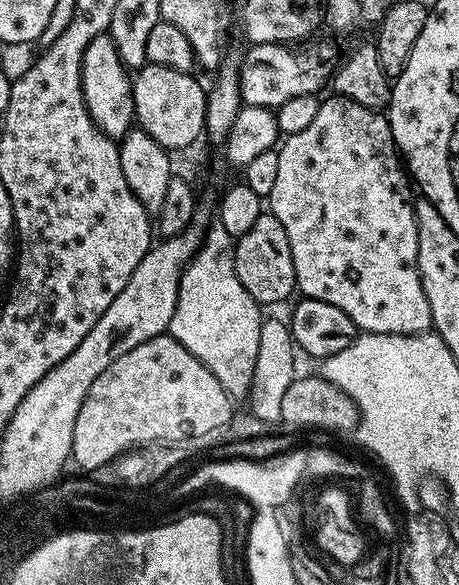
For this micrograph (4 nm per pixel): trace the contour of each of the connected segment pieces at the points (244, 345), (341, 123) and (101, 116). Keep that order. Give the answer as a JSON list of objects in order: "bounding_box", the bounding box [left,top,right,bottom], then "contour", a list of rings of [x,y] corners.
[{"bounding_box":[168,222,262,402],"contour":[[[219,222],[203,233],[200,251],[193,256],[180,278],[178,306],[174,306],[174,318],[170,318],[168,332],[179,344],[186,346],[186,350],[190,350],[214,378],[218,378],[233,401],[239,402],[249,395],[254,379],[262,308],[250,294],[246,294],[246,286],[238,282],[232,261],[233,247],[233,236],[226,234]]]},{"bounding_box":[266,94,432,336],"contour":[[[332,94],[329,100],[325,99],[321,103],[314,122],[310,122],[306,130],[287,137],[279,145],[278,175],[274,181],[274,190],[270,190],[266,200],[270,205],[272,215],[276,216],[278,222],[282,222],[282,226],[286,229],[286,238],[290,238],[290,254],[294,254],[296,287],[307,299],[330,302],[330,306],[338,306],[338,310],[344,311],[350,317],[350,322],[354,322],[357,329],[364,334],[373,332],[395,336],[416,336],[419,332],[427,332],[432,328],[430,302],[426,302],[426,290],[422,290],[422,278],[418,270],[418,222],[416,221],[414,188],[410,183],[406,165],[396,150],[394,134],[390,130],[388,117],[383,111],[367,108],[339,94]]]},{"bounding_box":[82,36,136,142],"contour":[[[99,36],[90,42],[90,46],[86,46],[86,54],[82,58],[82,92],[86,106],[92,121],[117,142],[123,140],[126,133],[134,128],[136,107],[132,97],[132,81],[130,70],[121,62],[111,36]]]}]

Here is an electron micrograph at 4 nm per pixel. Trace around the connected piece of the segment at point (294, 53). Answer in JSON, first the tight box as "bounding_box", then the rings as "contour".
{"bounding_box":[240,44,342,108],"contour":[[[254,44],[245,54],[240,65],[240,98],[247,106],[280,108],[282,102],[298,98],[302,94],[311,96],[323,93],[323,88],[336,75],[342,55],[332,44],[289,46],[286,44]]]}

